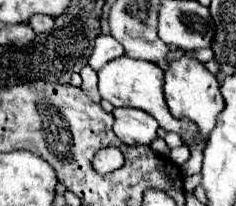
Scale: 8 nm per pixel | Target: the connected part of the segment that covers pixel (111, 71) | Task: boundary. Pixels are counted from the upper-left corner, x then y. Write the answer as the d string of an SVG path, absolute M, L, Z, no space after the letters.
M118 57L110 63L106 63L100 71L98 71L98 77L100 77L100 95L102 99L110 101L114 107L138 107L146 113L150 113L160 129L164 131L172 131L172 133L178 133L180 137L194 137L194 133L198 129L194 129L194 125L190 125L190 121L182 121L182 119L176 119L170 111L168 111L168 105L164 101L164 93L162 93L162 85L164 85L164 71L154 65L154 63L148 63L148 61L142 61L142 59L130 59L130 57Z

